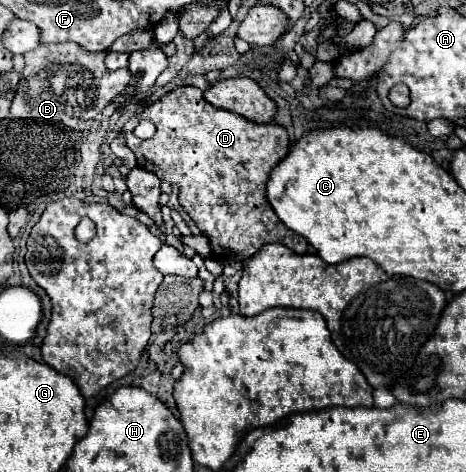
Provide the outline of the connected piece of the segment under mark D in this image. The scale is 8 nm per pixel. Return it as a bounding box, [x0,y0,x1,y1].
[120,85,308,265]

